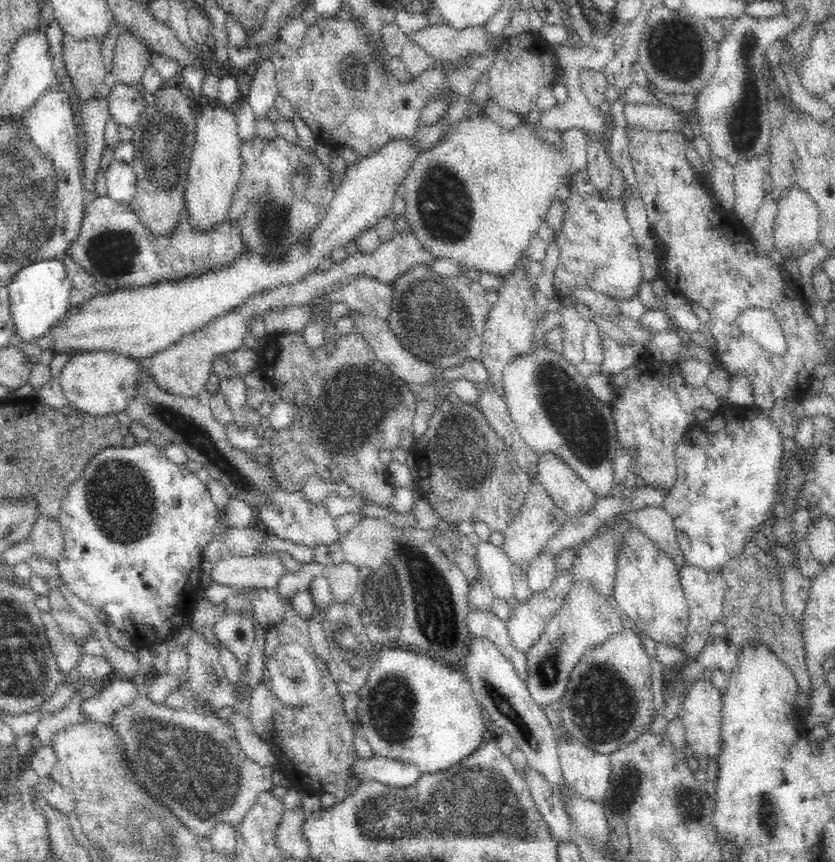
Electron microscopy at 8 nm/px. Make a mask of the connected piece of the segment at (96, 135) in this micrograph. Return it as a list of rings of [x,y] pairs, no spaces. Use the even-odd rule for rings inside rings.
[[[79,96],[77,98],[82,106],[81,117],[83,118],[85,138],[87,140],[87,149],[84,154],[84,164],[86,165],[86,178],[83,182],[83,190],[88,201],[98,198],[98,193],[94,190],[96,184],[96,168],[100,164],[102,150],[105,148],[104,134],[105,124],[108,119],[109,106],[107,98],[96,99],[95,102],[83,101]],[[90,190],[92,194],[88,194]]]

